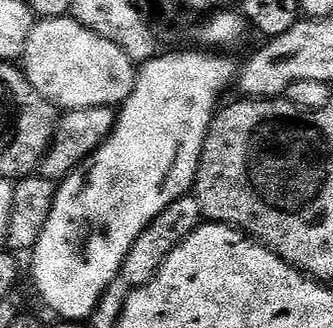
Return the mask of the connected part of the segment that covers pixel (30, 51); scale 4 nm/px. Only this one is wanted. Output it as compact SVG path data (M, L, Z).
M45 17L37 20L36 26L30 31L30 39L26 39L22 72L26 80L45 97L57 110L85 109L86 107L119 107L134 89L137 66L131 57L110 39L100 37L90 31L75 17Z

